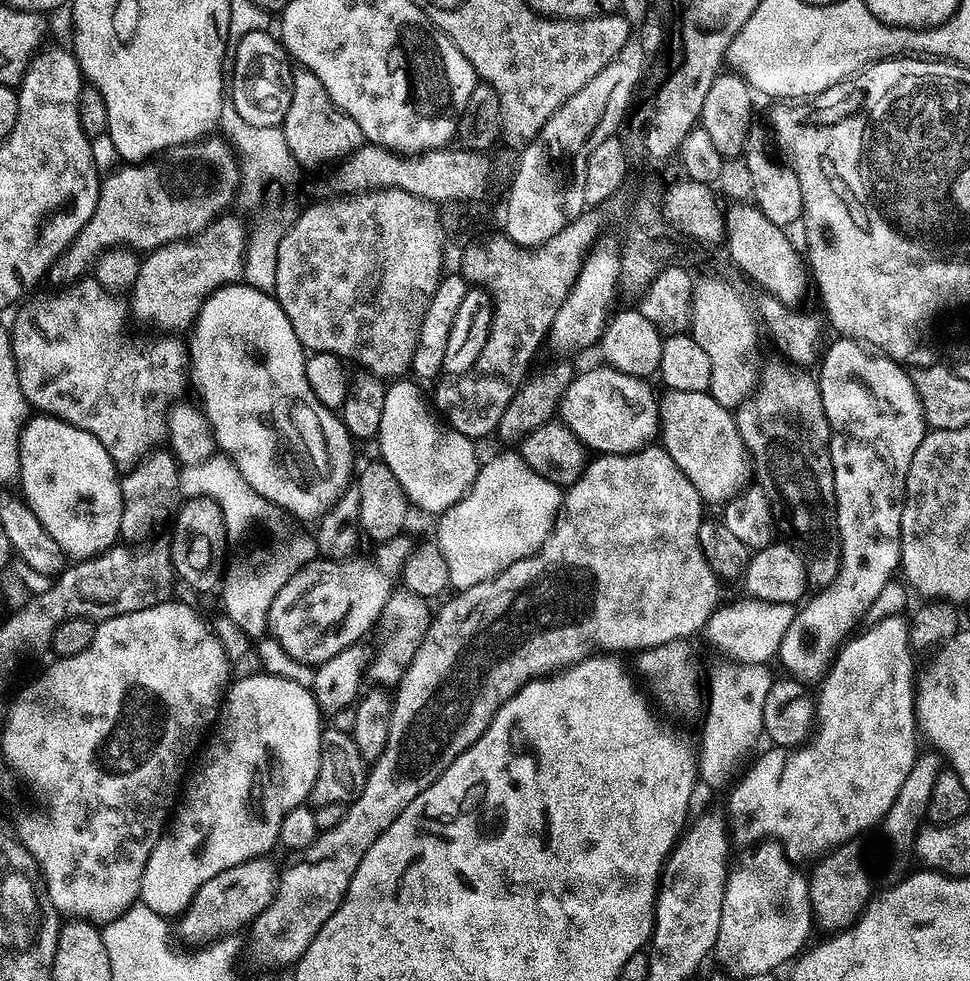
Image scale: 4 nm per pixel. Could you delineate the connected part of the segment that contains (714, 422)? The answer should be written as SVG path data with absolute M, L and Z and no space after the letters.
M669 391L667 395L668 397L663 397L660 406L659 435L662 437L662 447L670 454L670 458L674 458L678 470L682 470L682 474L686 474L686 478L690 478L690 482L694 482L694 490L698 490L701 501L727 502L749 487L754 465L749 457L748 448L742 442L742 434L736 425L735 415L729 409L721 406L709 391Z

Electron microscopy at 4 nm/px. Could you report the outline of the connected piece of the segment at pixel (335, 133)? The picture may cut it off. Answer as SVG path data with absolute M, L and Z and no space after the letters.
M297 67L292 73L290 110L286 110L282 127L286 146L290 146L290 154L294 154L304 170L316 168L319 164L339 162L366 142L362 130L358 130L358 122L354 122L354 118L334 106L334 102L326 94L326 86L322 86L322 82L318 82L312 72L302 67Z

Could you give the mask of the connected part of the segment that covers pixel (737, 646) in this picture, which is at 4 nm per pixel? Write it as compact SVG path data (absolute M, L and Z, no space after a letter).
M743 598L733 604L725 603L713 612L708 619L706 633L714 644L721 644L733 652L733 657L750 663L767 665L772 656L775 657L780 650L782 638L786 638L786 630L790 622L796 617L798 608L796 604L779 604L770 600L757 598Z

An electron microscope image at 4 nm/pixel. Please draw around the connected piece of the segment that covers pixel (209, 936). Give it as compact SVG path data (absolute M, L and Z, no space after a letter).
M268 858L247 860L222 869L209 880L202 882L182 913L184 921L180 924L181 938L188 944L196 944L192 946L208 946L213 942L220 942L216 940L238 931L240 927L243 929L251 925L276 896L278 868L270 861Z

